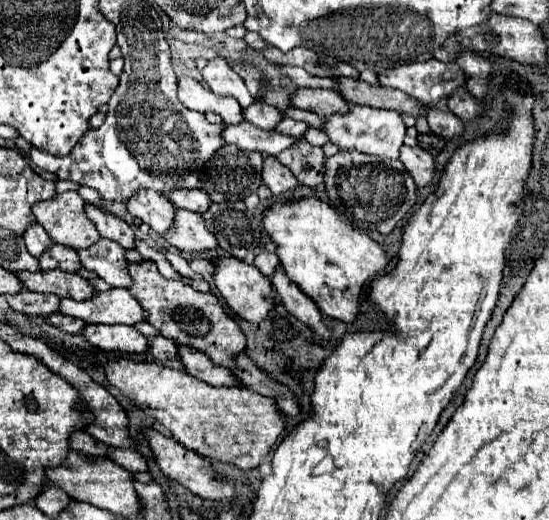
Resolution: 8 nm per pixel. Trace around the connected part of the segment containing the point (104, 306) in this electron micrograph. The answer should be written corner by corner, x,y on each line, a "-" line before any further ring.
111,288
105,292
95,292
95,298
75,302
63,298
59,302
59,312
79,318
83,322
95,324
135,324
145,320
147,312
125,288

